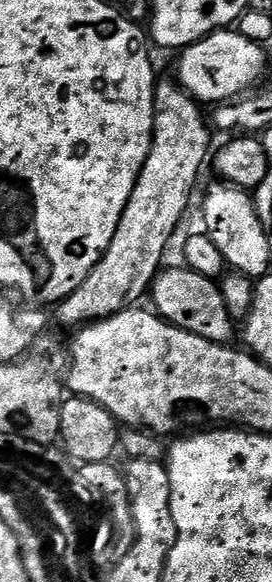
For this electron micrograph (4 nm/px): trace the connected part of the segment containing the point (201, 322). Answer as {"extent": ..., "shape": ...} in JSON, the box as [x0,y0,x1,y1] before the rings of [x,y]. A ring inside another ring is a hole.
{"extent":[149,266,237,345],"shape":[[[178,266],[179,268],[164,267],[151,284],[149,300],[152,300],[154,311],[162,316],[168,324],[177,326],[189,334],[197,334],[214,344],[230,345],[231,340],[237,336],[237,321],[229,314],[229,306],[225,306],[225,294],[221,294],[219,284],[214,280],[205,278],[205,274],[197,274],[192,268]]]}

